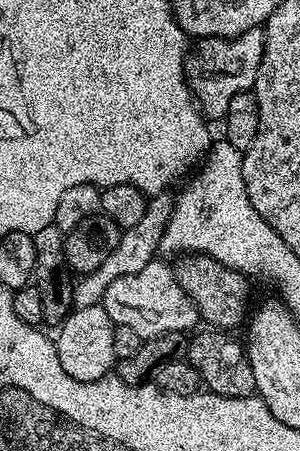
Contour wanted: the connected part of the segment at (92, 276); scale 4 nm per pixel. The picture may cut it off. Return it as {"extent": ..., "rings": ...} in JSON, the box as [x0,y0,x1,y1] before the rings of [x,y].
{"extent":[73,193,173,308],"rings":[[[168,193],[157,194],[148,199],[146,213],[142,213],[138,225],[127,228],[121,234],[118,249],[114,249],[114,253],[110,253],[110,257],[106,257],[106,261],[102,261],[98,269],[94,269],[88,275],[79,276],[75,280],[73,308],[97,306],[103,300],[106,289],[110,289],[110,285],[118,281],[118,277],[130,277],[130,273],[139,273],[145,265],[154,262],[160,249],[162,233],[166,233],[166,225],[170,221],[173,202],[173,196]]]}

